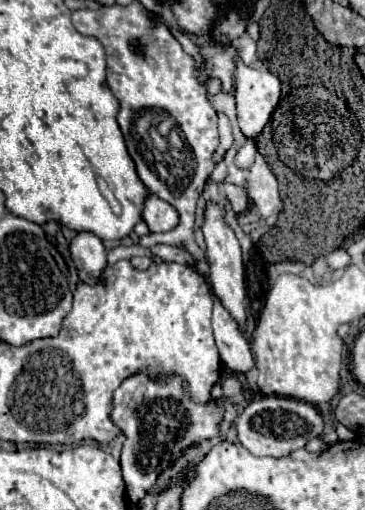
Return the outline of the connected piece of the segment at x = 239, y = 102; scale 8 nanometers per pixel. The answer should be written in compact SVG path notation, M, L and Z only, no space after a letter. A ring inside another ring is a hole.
M242 61L236 69L236 109L238 123L246 137L256 139L270 121L280 99L280 81L270 71L246 67Z

